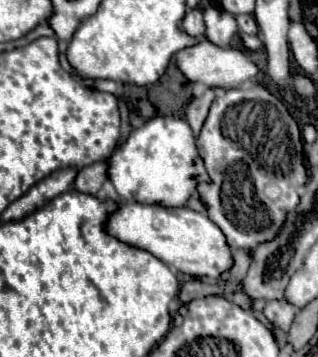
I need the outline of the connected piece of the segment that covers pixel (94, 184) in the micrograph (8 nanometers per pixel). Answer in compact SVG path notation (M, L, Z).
M103 159L97 165L89 165L83 167L73 183L73 187L81 193L89 193L89 195L97 195L97 191L101 189L101 185L107 181L107 169L109 169L109 161Z

